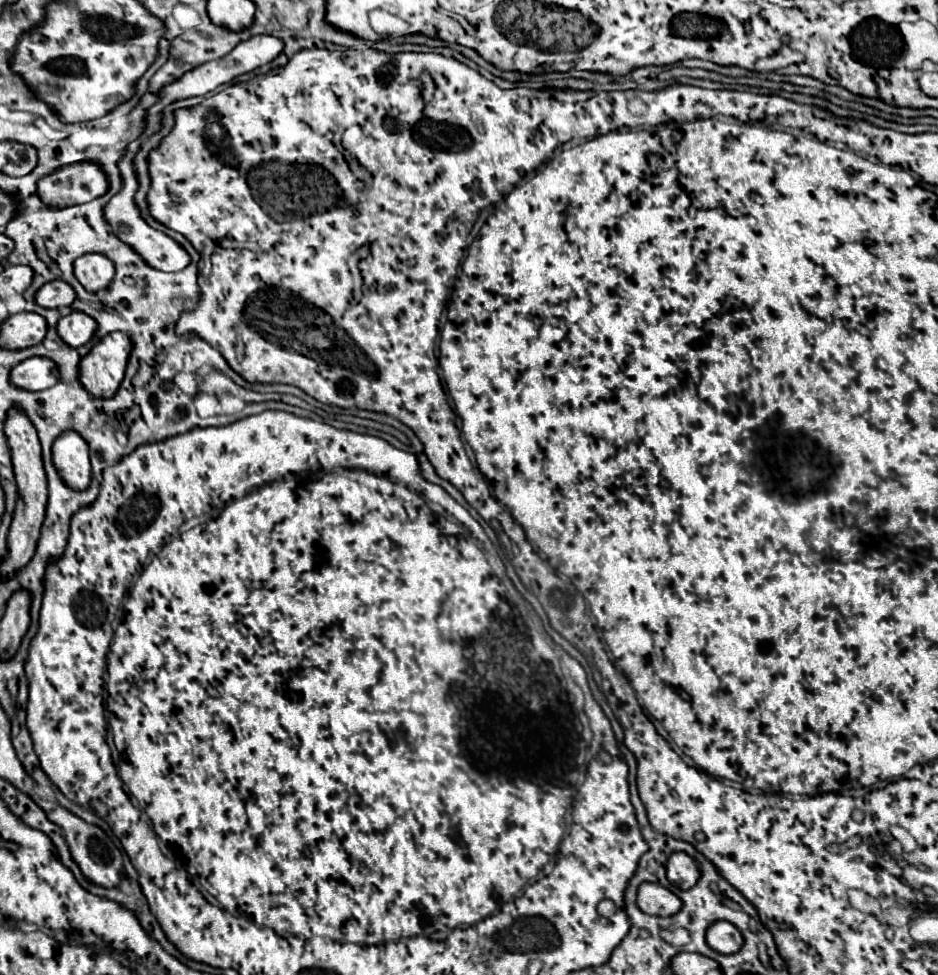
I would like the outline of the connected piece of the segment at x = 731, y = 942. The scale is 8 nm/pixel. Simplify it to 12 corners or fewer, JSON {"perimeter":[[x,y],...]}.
{"perimeter":[[713,922],[707,944],[719,954],[737,952],[743,936],[731,922]]}

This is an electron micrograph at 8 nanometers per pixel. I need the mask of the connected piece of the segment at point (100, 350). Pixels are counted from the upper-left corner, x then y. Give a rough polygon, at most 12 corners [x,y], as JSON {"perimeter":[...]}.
{"perimeter":[[121,332],[97,342],[79,362],[79,382],[113,398],[131,342]]}

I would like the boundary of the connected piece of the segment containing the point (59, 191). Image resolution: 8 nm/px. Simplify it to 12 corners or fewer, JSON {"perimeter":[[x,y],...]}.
{"perimeter":[[93,162],[63,166],[37,182],[49,208],[85,204],[107,190]]}

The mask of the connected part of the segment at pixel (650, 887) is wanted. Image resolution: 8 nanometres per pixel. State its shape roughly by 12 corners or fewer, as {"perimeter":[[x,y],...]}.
{"perimeter":[[643,882],[637,906],[651,916],[673,916],[681,900],[661,884]]}

